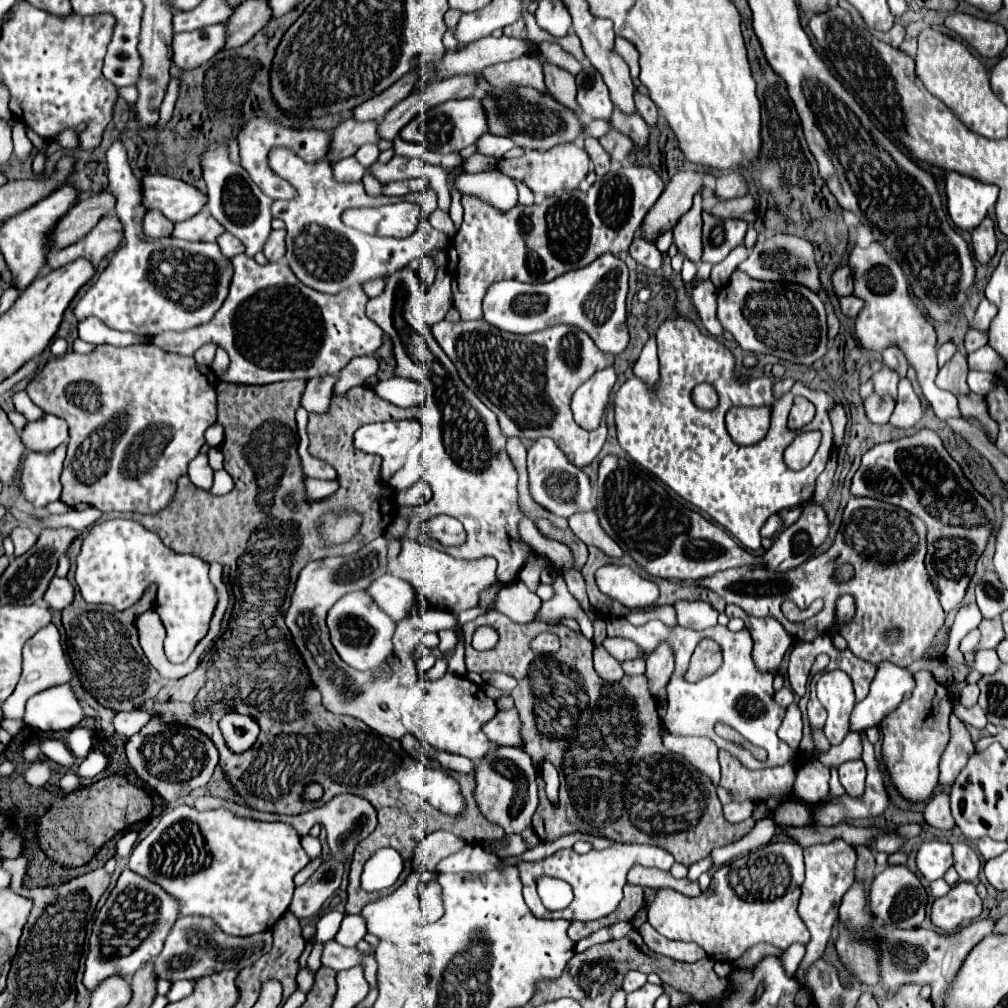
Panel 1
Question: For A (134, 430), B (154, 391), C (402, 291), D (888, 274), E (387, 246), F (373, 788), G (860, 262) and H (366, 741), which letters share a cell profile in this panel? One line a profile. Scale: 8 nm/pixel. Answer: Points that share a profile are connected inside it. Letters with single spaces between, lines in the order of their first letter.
A B
C
D G
E
F H

